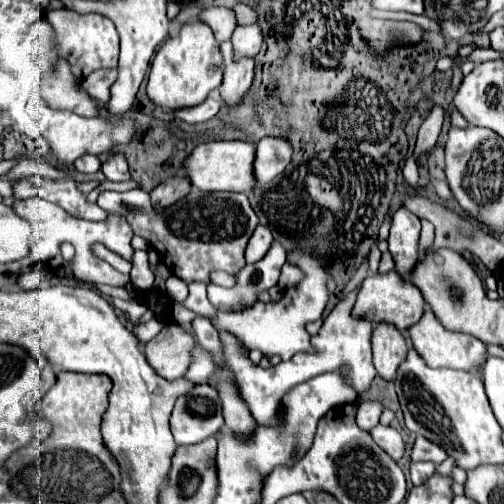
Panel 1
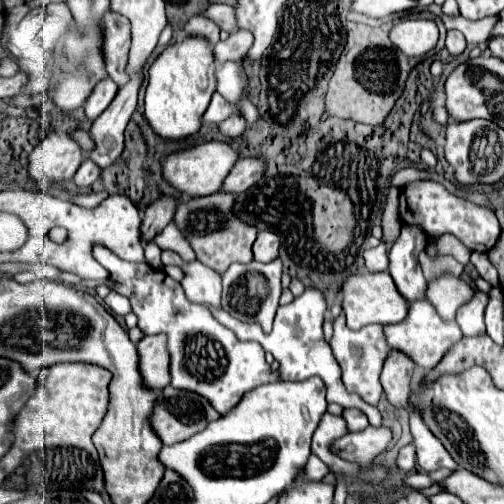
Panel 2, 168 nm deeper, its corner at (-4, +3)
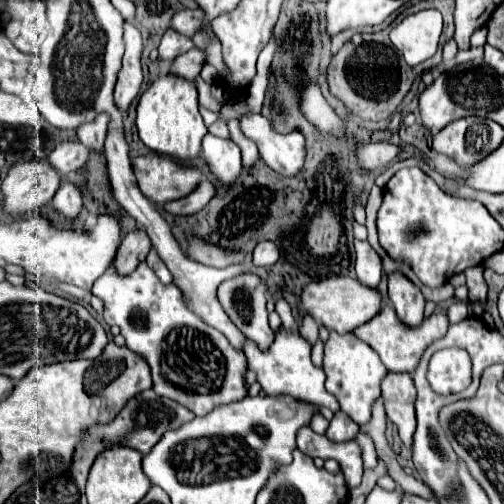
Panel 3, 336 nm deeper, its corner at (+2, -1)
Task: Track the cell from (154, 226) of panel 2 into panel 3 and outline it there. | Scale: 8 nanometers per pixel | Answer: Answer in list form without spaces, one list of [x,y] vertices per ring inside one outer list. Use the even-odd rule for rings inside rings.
[[[137,228],[137,230],[129,232],[123,238],[123,242],[121,242],[121,246],[115,254],[115,260],[113,260],[113,266],[115,266],[117,274],[127,276],[129,272],[133,272],[137,268],[137,264],[145,260],[145,256],[149,254],[149,248],[151,248],[151,240],[143,232],[143,228]]]

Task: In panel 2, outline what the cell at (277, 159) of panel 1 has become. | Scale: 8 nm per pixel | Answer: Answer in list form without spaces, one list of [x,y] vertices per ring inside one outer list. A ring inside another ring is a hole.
[[[257,156],[239,158],[235,164],[235,170],[231,170],[231,176],[227,176],[223,190],[241,194],[251,186],[255,186],[259,178],[263,178],[265,170],[267,170],[267,164],[263,164],[263,160],[259,160]]]

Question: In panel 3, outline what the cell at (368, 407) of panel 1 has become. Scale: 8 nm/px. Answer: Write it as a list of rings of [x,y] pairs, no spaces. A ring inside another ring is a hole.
[[[335,412],[333,420],[329,422],[329,428],[327,428],[325,436],[331,442],[353,440],[357,436],[357,424],[353,420],[349,420],[349,416],[345,416],[345,412]]]

